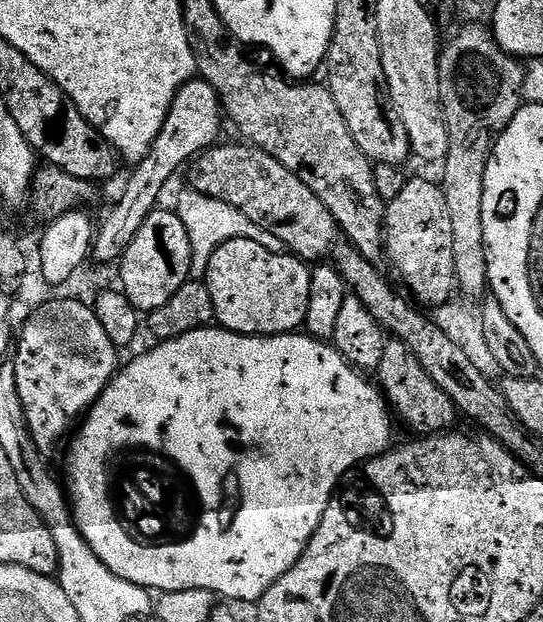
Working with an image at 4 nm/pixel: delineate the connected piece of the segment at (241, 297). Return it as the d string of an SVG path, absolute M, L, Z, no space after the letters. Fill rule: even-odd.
M245 236L223 242L211 254L203 282L209 287L216 323L226 332L238 332L241 336L287 336L296 333L307 318L311 268L304 264L304 259L284 251L272 252L261 243L260 239L249 240Z

